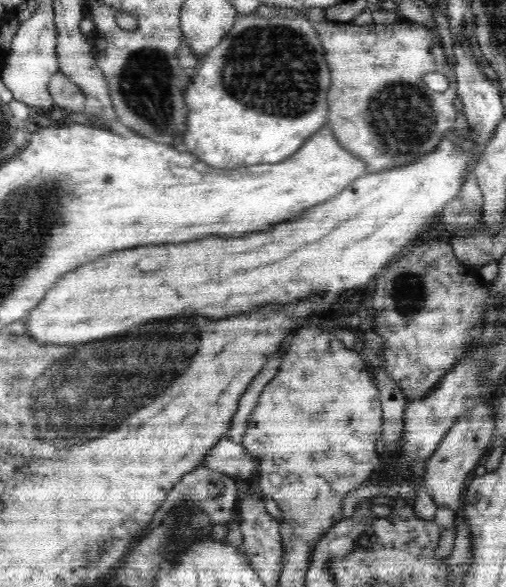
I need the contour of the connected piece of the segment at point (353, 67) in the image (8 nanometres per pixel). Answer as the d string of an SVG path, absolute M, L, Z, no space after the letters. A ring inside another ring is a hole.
M401 18L393 24L371 23L365 26L324 20L312 22L312 27L324 47L324 58L332 79L332 85L328 89L330 93L327 95L329 117L326 125L346 151L353 152L354 156L365 163L367 175L409 165L440 145L441 139L454 127L457 113L454 101L458 95L453 66L444 56L442 39L436 31ZM426 73L444 74L449 81L449 87L444 92L428 88L422 80Z

